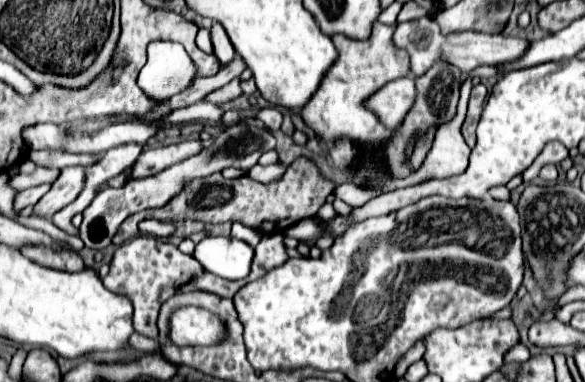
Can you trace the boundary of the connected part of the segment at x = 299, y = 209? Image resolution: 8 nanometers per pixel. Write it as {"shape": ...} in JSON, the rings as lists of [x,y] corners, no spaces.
{"shape":[[[298,157],[288,169],[286,175],[276,183],[258,183],[252,177],[238,177],[238,179],[224,179],[222,173],[212,173],[210,177],[202,177],[202,181],[190,181],[174,201],[168,201],[162,209],[146,209],[142,213],[130,215],[112,237],[114,245],[122,245],[124,241],[138,235],[138,223],[144,219],[158,219],[158,221],[178,221],[178,219],[196,219],[204,223],[226,223],[226,221],[240,221],[246,227],[260,229],[264,235],[272,235],[278,231],[286,231],[296,221],[314,217],[318,209],[324,205],[326,197],[334,193],[336,183],[324,179],[316,163],[308,157]]]}

